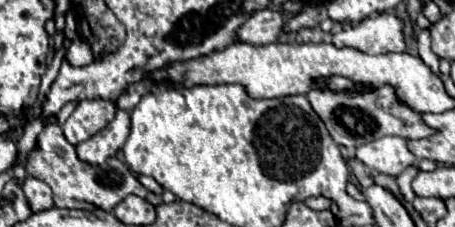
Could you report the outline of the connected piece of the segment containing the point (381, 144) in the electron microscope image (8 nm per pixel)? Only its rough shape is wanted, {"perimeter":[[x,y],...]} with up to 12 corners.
{"perimeter":[[384,136],[360,146],[368,168],[398,176],[418,162],[408,140]]}

